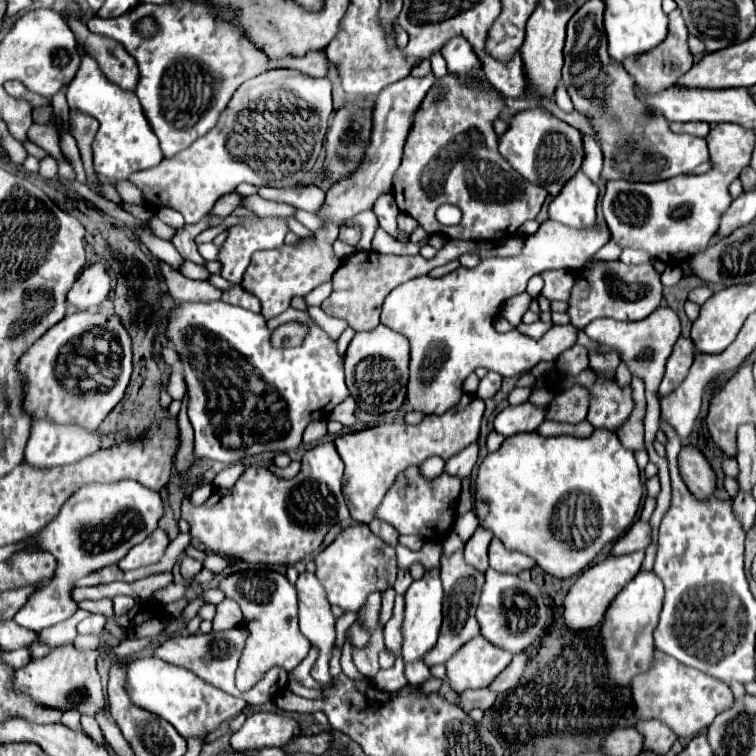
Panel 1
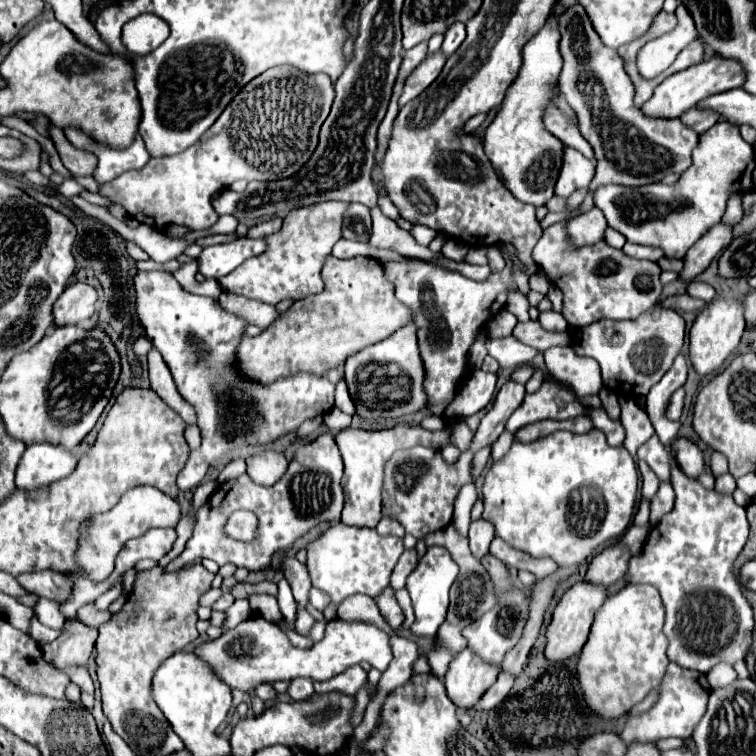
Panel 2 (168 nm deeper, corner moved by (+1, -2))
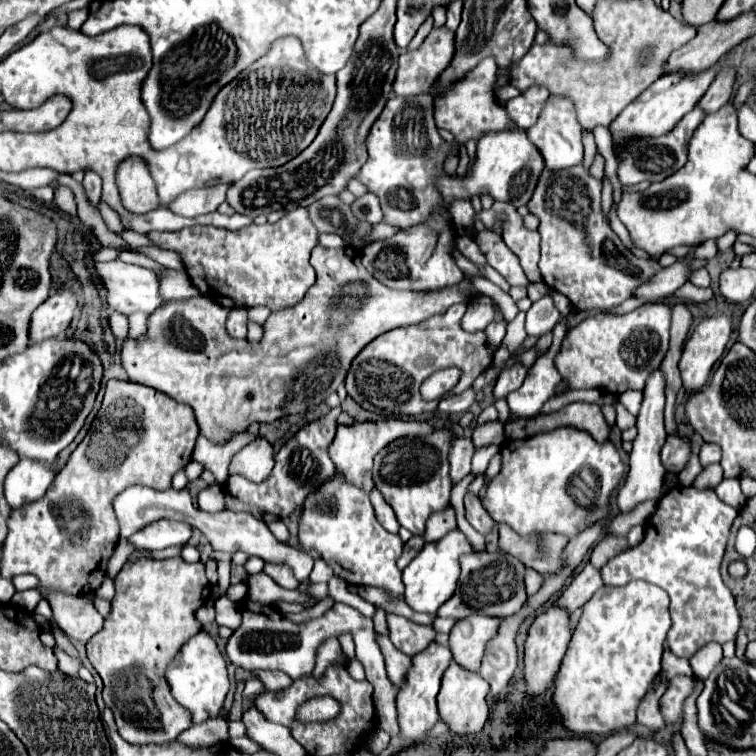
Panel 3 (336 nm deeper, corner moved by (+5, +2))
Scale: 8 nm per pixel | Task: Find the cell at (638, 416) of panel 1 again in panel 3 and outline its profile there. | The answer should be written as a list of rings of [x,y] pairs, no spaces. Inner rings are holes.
[[[562,318],[554,328],[554,340],[546,354],[542,354],[534,366],[528,370],[524,384],[506,396],[510,412],[518,414],[520,418],[530,418],[540,412],[542,404],[554,396],[556,386],[560,384],[562,376],[554,366],[554,356],[560,350],[560,344],[566,336],[566,318]]]

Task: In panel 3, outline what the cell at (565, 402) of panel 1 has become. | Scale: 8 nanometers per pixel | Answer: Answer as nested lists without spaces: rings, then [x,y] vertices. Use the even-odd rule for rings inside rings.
[[[616,400],[616,404],[614,404],[614,408],[616,408],[616,426],[620,428],[620,430],[626,430],[626,428],[632,428],[634,426],[634,416],[628,412],[628,410],[624,410],[624,406]]]

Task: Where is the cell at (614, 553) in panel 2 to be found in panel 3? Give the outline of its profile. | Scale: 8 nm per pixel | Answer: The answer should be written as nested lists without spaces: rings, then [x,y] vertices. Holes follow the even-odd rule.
[[[586,564],[584,570],[576,574],[574,580],[564,588],[564,592],[554,602],[554,606],[564,608],[568,614],[572,614],[574,610],[582,608],[592,598],[592,594],[602,586],[604,582],[600,578],[600,570],[592,568],[592,564]]]

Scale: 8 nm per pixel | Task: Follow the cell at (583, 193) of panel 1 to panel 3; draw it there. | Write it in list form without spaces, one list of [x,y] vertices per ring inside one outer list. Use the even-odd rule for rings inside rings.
[[[552,96],[548,98],[548,104],[544,104],[544,112],[540,112],[540,120],[532,124],[532,128],[526,130],[528,140],[540,148],[540,154],[544,156],[544,164],[550,170],[560,170],[560,168],[570,168],[582,162],[584,158],[584,148],[580,140],[580,122],[576,120],[576,108],[572,100],[564,100],[564,96]]]

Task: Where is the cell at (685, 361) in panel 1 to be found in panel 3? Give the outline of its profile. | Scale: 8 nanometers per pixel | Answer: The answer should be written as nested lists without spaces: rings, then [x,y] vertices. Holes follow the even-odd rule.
[[[676,486],[664,494],[656,512],[644,524],[644,540],[638,546],[616,554],[600,570],[602,580],[608,586],[644,580],[668,592],[672,616],[668,646],[676,656],[690,658],[712,640],[724,644],[736,638],[740,616],[734,606],[734,596],[720,576],[720,562],[736,516],[738,512],[724,504],[714,490]]]

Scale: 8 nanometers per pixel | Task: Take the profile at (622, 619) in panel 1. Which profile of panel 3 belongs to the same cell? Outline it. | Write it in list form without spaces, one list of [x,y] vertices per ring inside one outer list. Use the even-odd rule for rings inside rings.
[[[634,580],[626,586],[602,586],[600,592],[584,604],[578,628],[572,634],[562,666],[554,678],[552,702],[560,712],[562,726],[580,736],[608,736],[620,728],[630,728],[636,722],[636,708],[640,700],[662,670],[660,662],[668,630],[668,594],[662,588],[642,580]]]

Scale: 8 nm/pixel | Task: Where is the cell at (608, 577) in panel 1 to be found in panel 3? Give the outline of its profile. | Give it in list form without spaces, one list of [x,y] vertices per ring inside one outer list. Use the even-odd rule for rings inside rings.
[[[548,608],[544,614],[536,616],[532,622],[526,642],[524,642],[524,682],[528,686],[528,692],[532,696],[538,696],[540,692],[546,692],[546,688],[552,684],[560,662],[564,658],[564,652],[570,642],[570,618],[568,612],[562,608]]]

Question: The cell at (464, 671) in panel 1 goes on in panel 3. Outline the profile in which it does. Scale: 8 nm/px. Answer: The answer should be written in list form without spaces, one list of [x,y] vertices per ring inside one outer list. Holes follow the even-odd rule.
[[[452,662],[442,676],[442,688],[438,694],[438,712],[440,720],[450,728],[454,734],[476,734],[484,728],[488,718],[488,704],[486,704],[488,684],[480,674],[466,672],[462,666]]]

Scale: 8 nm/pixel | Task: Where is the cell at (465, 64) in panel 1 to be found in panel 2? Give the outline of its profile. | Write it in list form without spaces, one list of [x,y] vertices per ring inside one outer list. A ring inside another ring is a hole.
[[[456,22],[448,28],[448,32],[444,34],[444,44],[442,44],[442,50],[444,50],[444,56],[452,56],[452,52],[456,52],[456,48],[460,48],[460,44],[464,42],[466,38],[466,28],[462,22]]]

